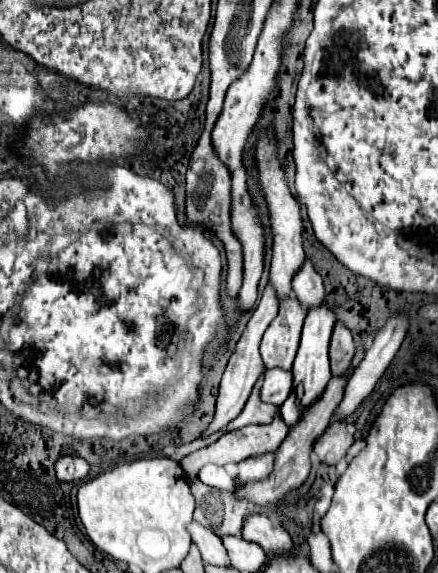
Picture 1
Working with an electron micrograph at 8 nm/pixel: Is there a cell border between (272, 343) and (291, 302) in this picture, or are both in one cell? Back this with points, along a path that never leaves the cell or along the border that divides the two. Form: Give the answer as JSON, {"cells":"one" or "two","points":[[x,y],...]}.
{"cells":"one","points":[[276,324]]}

